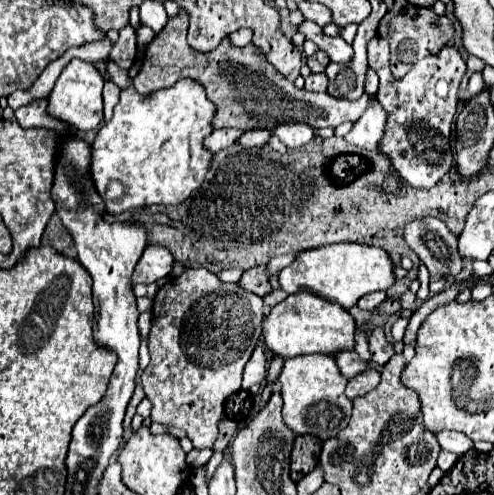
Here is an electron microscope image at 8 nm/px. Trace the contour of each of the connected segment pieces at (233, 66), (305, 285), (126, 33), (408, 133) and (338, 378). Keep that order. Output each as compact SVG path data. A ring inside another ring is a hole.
M178 11L176 17L170 17L160 33L154 35L146 47L146 57L142 61L140 73L134 77L134 87L138 93L152 93L164 87L174 85L182 77L192 77L204 85L206 95L216 105L214 129L234 127L234 129L274 129L284 123L306 123L312 129L336 127L344 121L358 121L360 115L368 109L368 103L374 99L364 93L356 101L336 99L328 93L310 93L306 89L296 89L294 83L288 83L272 63L260 55L258 47L232 45L230 37L224 37L214 51L202 53L192 49L186 43L188 13Z
M334 243L334 245L320 245L314 249L304 249L296 255L296 259L278 273L280 287L286 293L296 293L306 289L316 293L322 299L338 303L344 309L350 309L358 303L358 299L372 291L386 291L394 283L392 261L388 253L380 247L370 247L362 243Z
M128 23L128 27L120 29L120 39L114 43L110 59L114 59L120 67L130 69L134 63L134 55L136 55L136 31ZM124 53L126 53L126 57L124 57Z
M374 37L368 43L368 65L380 77L378 99L388 113L386 135L382 151L392 159L394 169L404 179L416 177L418 189L430 189L440 183L448 169L454 169L454 155L450 149L450 125L458 105L458 85L466 75L466 61L458 47L446 45L436 55L418 61L404 79L390 75L388 41Z
M314 353L286 359L278 381L284 399L284 423L296 435L316 435L318 439L326 441L348 425L352 411L352 401L344 395L348 379L340 373L334 357Z

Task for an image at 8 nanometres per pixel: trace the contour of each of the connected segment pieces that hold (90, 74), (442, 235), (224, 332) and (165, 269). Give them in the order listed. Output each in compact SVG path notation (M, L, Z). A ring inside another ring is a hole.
M72 59L68 63L68 67L62 71L62 75L58 77L48 101L48 113L58 117L60 121L80 129L80 131L88 131L88 129L96 129L102 119L102 87L104 87L104 77L102 73L92 65L92 63L84 63L80 59Z
M436 217L414 219L404 227L406 245L424 261L430 275L456 275L462 269L458 257L458 239L444 221Z
M190 267L180 277L170 279L154 297L152 331L148 337L150 365L142 371L142 387L152 401L150 419L162 425L174 425L186 431L196 449L214 447L220 419L224 417L224 403L230 395L240 391L242 369L248 363L254 347L260 343L264 303L262 297L252 295L236 283L220 281L204 267ZM204 371L214 371L214 379L198 379Z
M148 245L132 273L132 285L138 285L138 283L150 285L150 283L166 277L172 269L172 263L174 263L174 259L166 247Z

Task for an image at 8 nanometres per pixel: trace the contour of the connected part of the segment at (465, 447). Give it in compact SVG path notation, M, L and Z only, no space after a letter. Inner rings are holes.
M442 431L436 437L438 437L438 443L442 449L456 453L456 455L462 455L474 447L474 443L468 439L468 435L460 433L460 431Z

